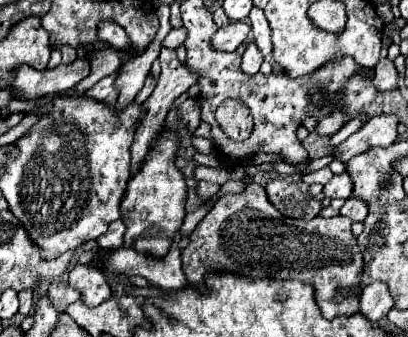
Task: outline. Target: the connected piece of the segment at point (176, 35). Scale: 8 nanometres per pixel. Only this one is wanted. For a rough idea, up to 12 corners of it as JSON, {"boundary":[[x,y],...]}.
{"boundary":[[172,29],[162,47],[178,47],[184,43],[186,29]]}

